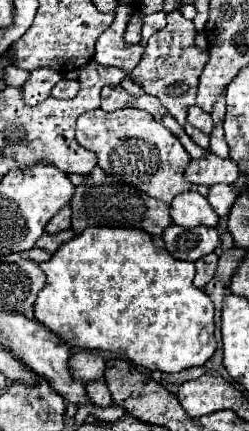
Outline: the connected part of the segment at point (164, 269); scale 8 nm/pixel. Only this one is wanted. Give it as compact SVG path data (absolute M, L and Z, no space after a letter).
M88 226L82 234L62 244L48 262L42 262L46 286L34 302L40 324L80 350L116 352L138 366L160 372L180 372L202 366L216 351L214 304L208 294L192 284L194 264L174 260L164 250L164 240L136 228Z

